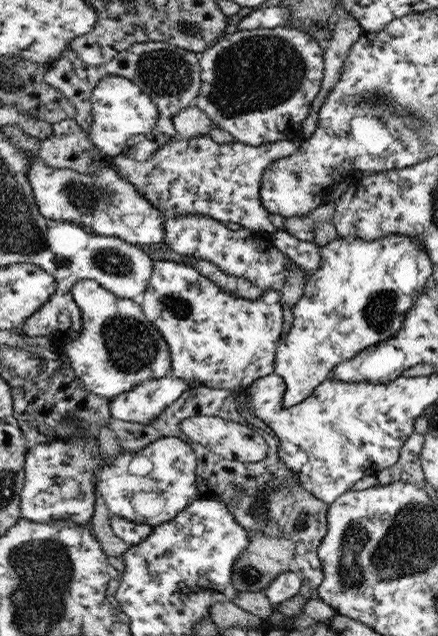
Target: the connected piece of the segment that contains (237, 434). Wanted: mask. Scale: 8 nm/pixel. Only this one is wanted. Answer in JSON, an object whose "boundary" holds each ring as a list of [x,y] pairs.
{"boundary":[[[194,416],[181,422],[180,429],[189,436],[192,442],[197,442],[207,452],[213,452],[225,459],[235,459],[241,462],[259,462],[266,457],[268,444],[265,438],[255,430],[238,422],[215,416]]]}

